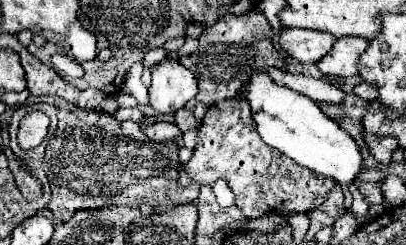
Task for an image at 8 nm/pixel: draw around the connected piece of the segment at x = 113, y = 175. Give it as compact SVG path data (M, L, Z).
M45 96L45 102L53 104L57 108L57 130L53 138L45 146L45 158L43 158L43 170L49 178L51 186L51 200L47 208L53 212L57 222L67 222L71 214L87 208L105 208L105 206L131 206L137 208L139 204L147 206L179 206L179 204L189 204L197 200L199 196L199 186L191 184L187 188L181 188L177 184L179 176L179 146L169 140L169 142L155 142L147 138L141 128L131 122L117 122L111 114L97 112L97 110L83 110L73 104L67 104L65 100L57 96Z

